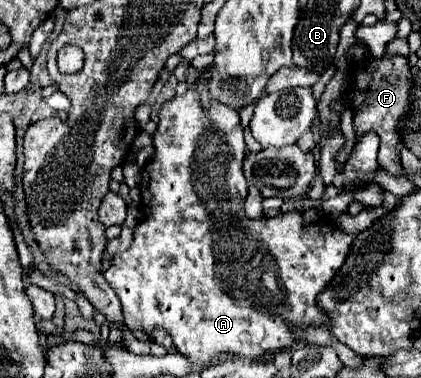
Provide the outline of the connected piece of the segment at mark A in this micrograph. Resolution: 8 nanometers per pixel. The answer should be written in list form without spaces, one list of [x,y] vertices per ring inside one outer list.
[[[212,65],[200,69],[200,75],[196,77],[196,81],[188,87],[188,91],[184,95],[176,95],[162,105],[160,115],[158,115],[160,117],[158,129],[152,135],[154,159],[142,169],[142,181],[140,181],[140,195],[142,195],[140,205],[142,205],[144,217],[142,217],[140,225],[136,225],[136,229],[134,229],[132,245],[126,251],[112,257],[110,267],[104,273],[104,279],[108,281],[108,285],[114,289],[114,293],[122,301],[124,321],[126,321],[128,329],[144,331],[144,333],[164,329],[172,337],[176,351],[192,357],[194,361],[216,359],[222,353],[236,353],[236,355],[242,355],[248,359],[260,359],[266,353],[288,351],[294,345],[294,337],[290,333],[290,327],[294,327],[294,325],[304,325],[304,327],[306,325],[324,325],[324,313],[320,313],[320,309],[316,309],[316,293],[320,293],[320,289],[324,289],[328,279],[332,279],[332,273],[336,273],[336,269],[340,269],[340,265],[344,263],[344,257],[348,255],[348,245],[352,243],[352,235],[346,235],[344,231],[332,227],[328,221],[324,221],[324,223],[316,221],[310,227],[304,227],[302,213],[298,213],[298,211],[280,213],[276,217],[256,219],[256,221],[244,217],[242,207],[244,207],[248,183],[244,181],[244,175],[242,175],[242,159],[246,157],[246,143],[242,137],[238,109],[224,105],[216,99],[210,99],[210,107],[204,109],[200,93],[196,91],[198,85],[206,85],[206,87],[210,85],[212,73],[214,73]]]

